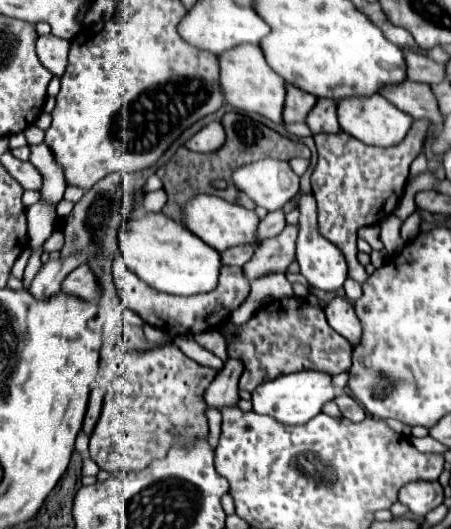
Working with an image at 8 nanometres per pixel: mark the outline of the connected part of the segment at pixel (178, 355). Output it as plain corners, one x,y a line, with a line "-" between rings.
175,344
157,346
151,350
129,350
127,354
115,358
109,368
109,378
105,380
105,398
101,416
91,432
89,440
89,458
101,468
111,474
115,472
139,472
145,470
153,460
161,460
167,456
171,446
175,444
189,444
193,446
195,440
201,440
209,434
207,426
207,404
205,404
205,390
215,380
219,370
197,364
195,360
187,358

